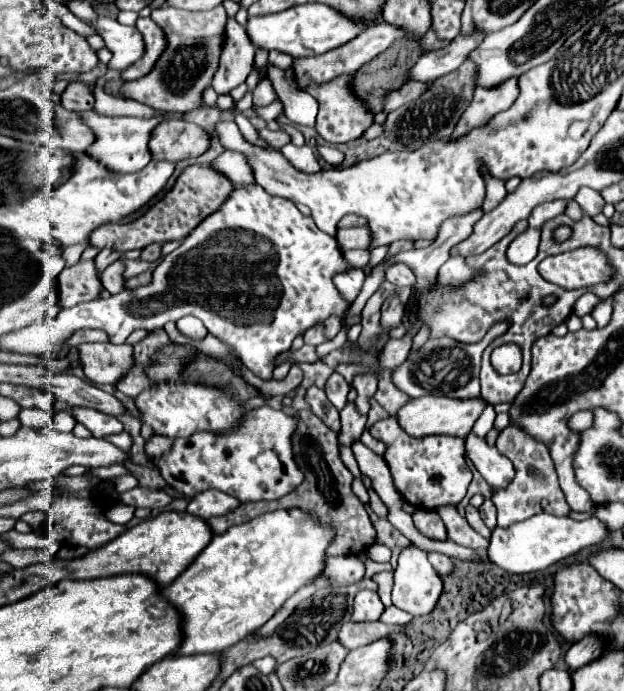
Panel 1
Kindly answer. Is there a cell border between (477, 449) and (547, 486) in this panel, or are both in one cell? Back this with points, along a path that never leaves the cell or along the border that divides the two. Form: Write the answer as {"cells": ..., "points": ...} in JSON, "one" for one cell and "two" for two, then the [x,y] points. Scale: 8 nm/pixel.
{"cells":"two","points":[[493,490],[501,491],[510,487],[516,474],[511,460],[503,456],[496,447]]}

